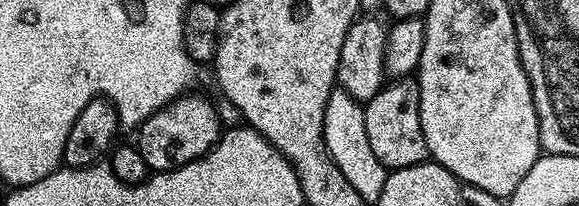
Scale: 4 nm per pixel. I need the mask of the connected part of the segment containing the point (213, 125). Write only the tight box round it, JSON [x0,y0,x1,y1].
[137,96,221,170]

